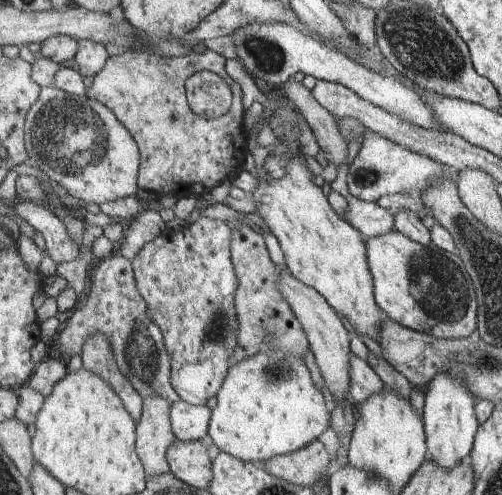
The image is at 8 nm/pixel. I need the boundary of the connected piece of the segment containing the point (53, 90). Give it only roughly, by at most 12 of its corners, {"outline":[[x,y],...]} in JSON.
{"outline":[[43,87],[29,162],[82,204],[136,197],[142,156],[88,95]]}

